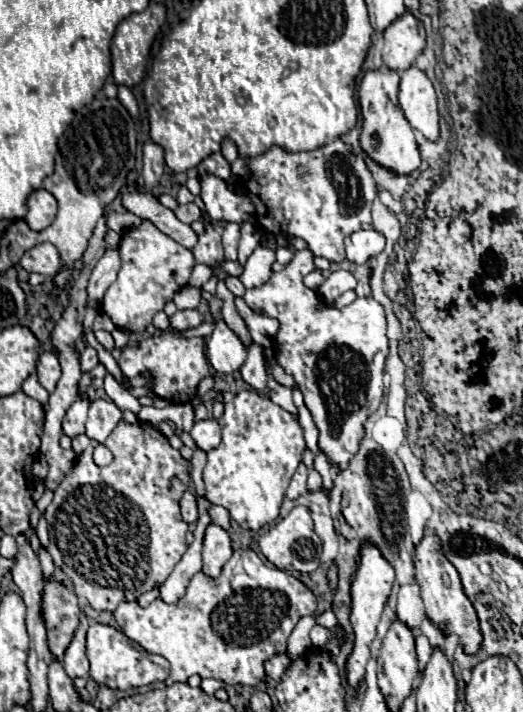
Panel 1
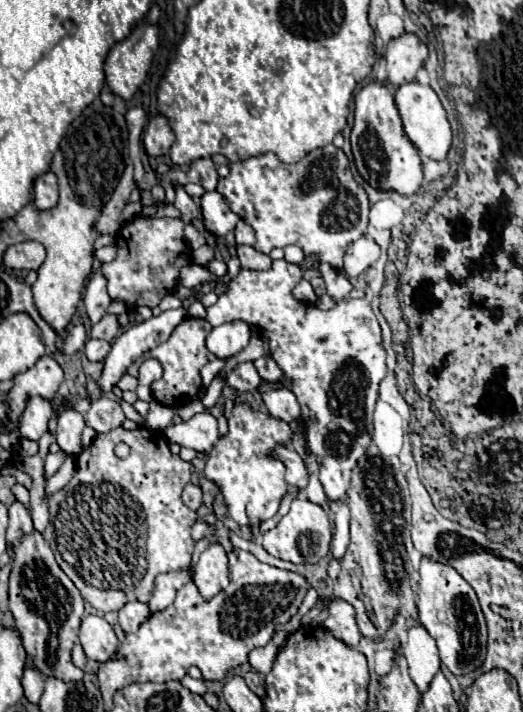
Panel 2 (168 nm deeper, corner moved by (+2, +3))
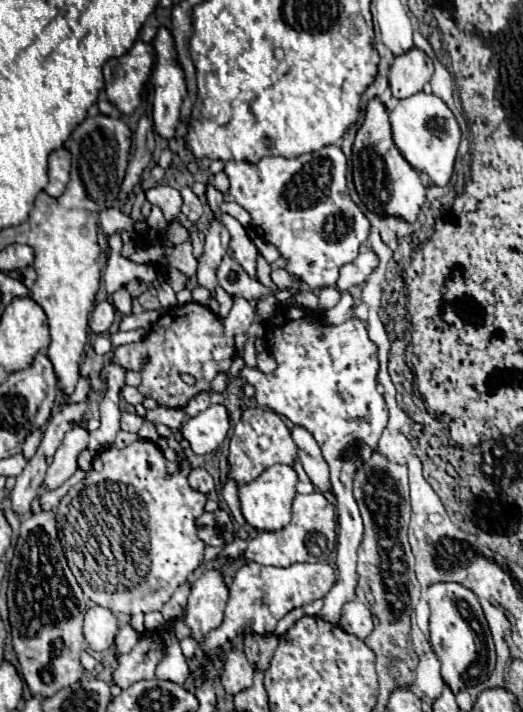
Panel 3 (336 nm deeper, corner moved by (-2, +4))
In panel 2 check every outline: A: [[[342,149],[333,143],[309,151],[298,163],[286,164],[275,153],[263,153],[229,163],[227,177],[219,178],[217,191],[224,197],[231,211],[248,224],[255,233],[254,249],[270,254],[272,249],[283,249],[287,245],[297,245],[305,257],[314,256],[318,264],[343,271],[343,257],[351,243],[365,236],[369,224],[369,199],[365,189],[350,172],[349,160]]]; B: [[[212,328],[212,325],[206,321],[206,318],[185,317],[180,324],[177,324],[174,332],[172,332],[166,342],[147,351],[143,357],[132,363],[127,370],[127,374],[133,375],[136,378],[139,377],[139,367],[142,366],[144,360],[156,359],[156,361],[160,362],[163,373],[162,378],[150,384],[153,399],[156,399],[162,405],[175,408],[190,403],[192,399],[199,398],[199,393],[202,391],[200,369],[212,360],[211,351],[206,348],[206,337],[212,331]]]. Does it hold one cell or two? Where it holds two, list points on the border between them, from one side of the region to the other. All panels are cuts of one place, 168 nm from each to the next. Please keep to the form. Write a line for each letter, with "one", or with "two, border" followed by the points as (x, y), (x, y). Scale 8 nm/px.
A: one
B: one

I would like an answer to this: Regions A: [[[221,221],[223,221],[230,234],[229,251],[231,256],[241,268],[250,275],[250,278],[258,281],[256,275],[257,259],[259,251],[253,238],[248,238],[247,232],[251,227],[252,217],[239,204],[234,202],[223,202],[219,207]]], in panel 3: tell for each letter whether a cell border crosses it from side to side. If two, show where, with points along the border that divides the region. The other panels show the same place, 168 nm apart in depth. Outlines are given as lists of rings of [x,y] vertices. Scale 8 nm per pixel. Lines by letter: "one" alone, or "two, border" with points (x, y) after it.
A: two, border (221, 212), (229, 213), (247, 229)

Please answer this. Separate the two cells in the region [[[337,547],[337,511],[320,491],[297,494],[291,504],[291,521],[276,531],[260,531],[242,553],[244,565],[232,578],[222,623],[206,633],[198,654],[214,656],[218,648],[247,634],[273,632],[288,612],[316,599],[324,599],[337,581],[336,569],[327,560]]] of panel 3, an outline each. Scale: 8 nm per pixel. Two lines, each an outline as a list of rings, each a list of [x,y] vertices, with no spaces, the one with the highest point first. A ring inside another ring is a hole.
[[[320,491],[297,494],[291,504],[291,521],[276,531],[260,531],[242,553],[246,561],[260,565],[288,567],[297,563],[325,562],[337,547],[337,511]]]
[[[244,561],[244,565],[232,578],[229,599],[224,611],[222,623],[218,628],[206,633],[199,643],[198,654],[214,656],[218,648],[234,638],[247,634],[263,635],[273,632],[278,621],[288,612],[305,606],[316,599],[324,599],[337,581],[336,569],[325,562],[297,563],[288,567],[260,565],[257,562]]]

